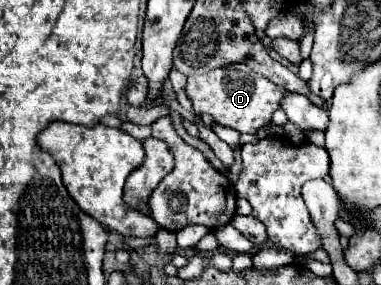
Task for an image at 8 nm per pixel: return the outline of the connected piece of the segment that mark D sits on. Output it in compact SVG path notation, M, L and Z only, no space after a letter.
M232 63L212 69L206 75L190 75L186 83L186 95L198 115L208 113L222 127L250 133L264 129L272 121L272 113L280 109L286 91L284 87L274 85L270 79L264 79L260 73L252 71L248 65Z

